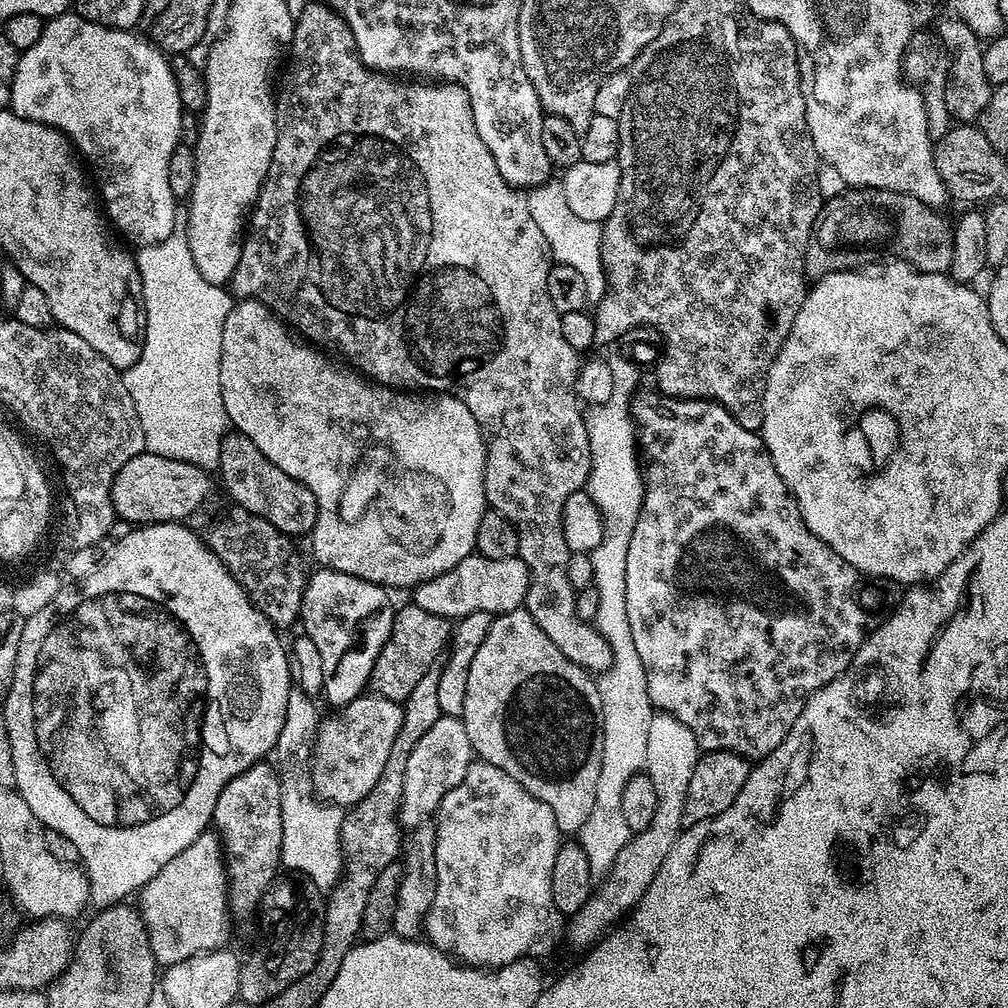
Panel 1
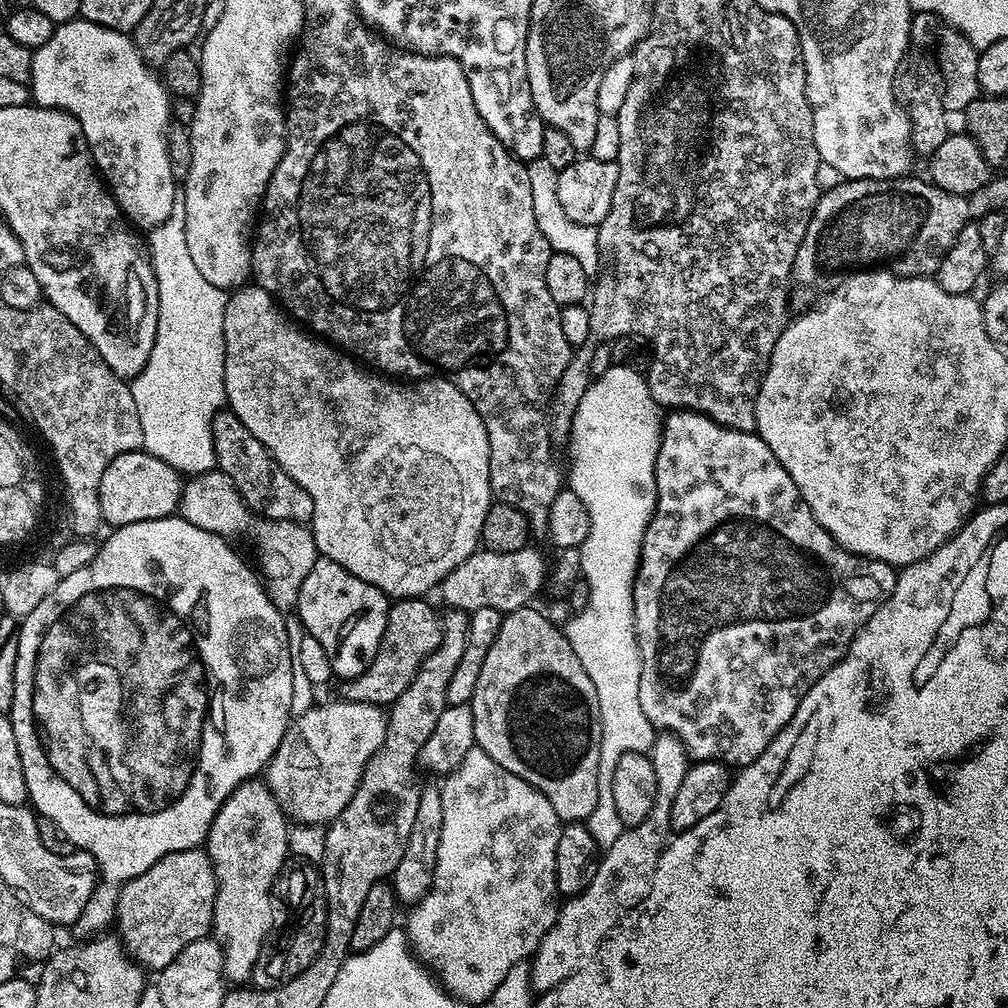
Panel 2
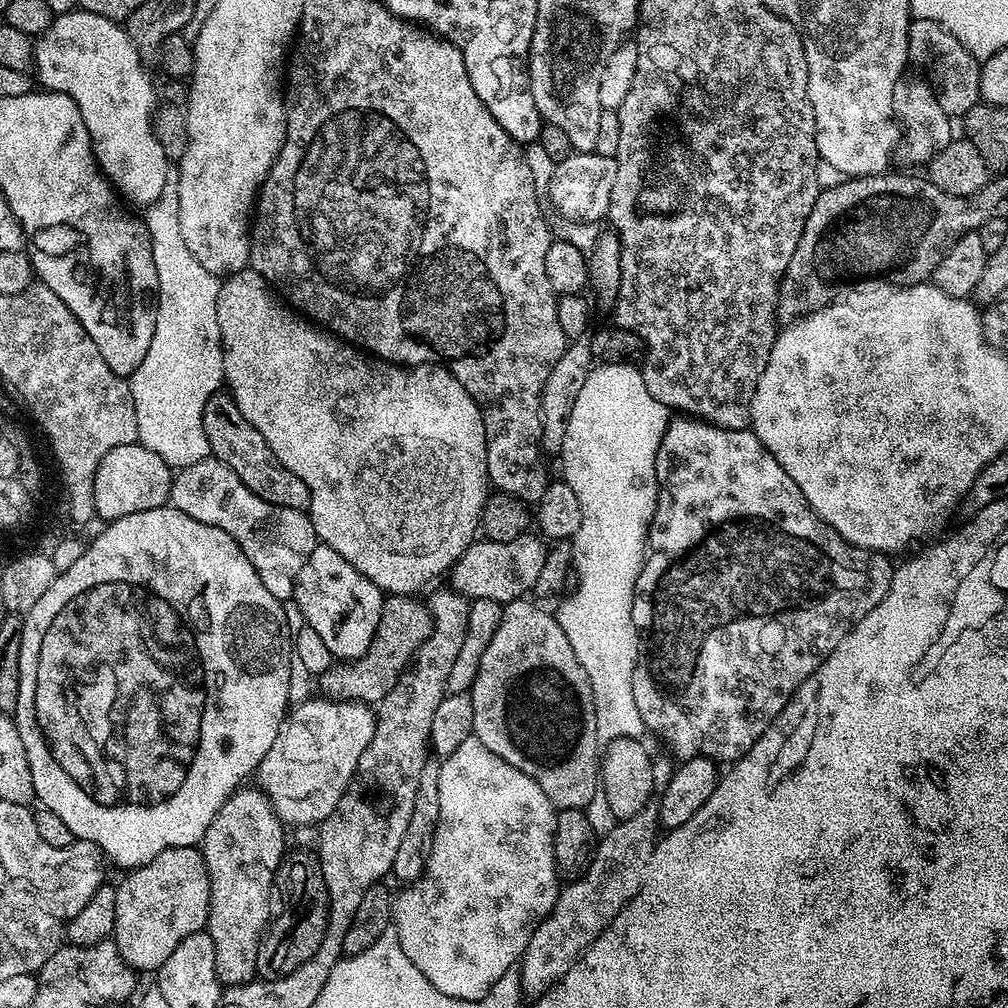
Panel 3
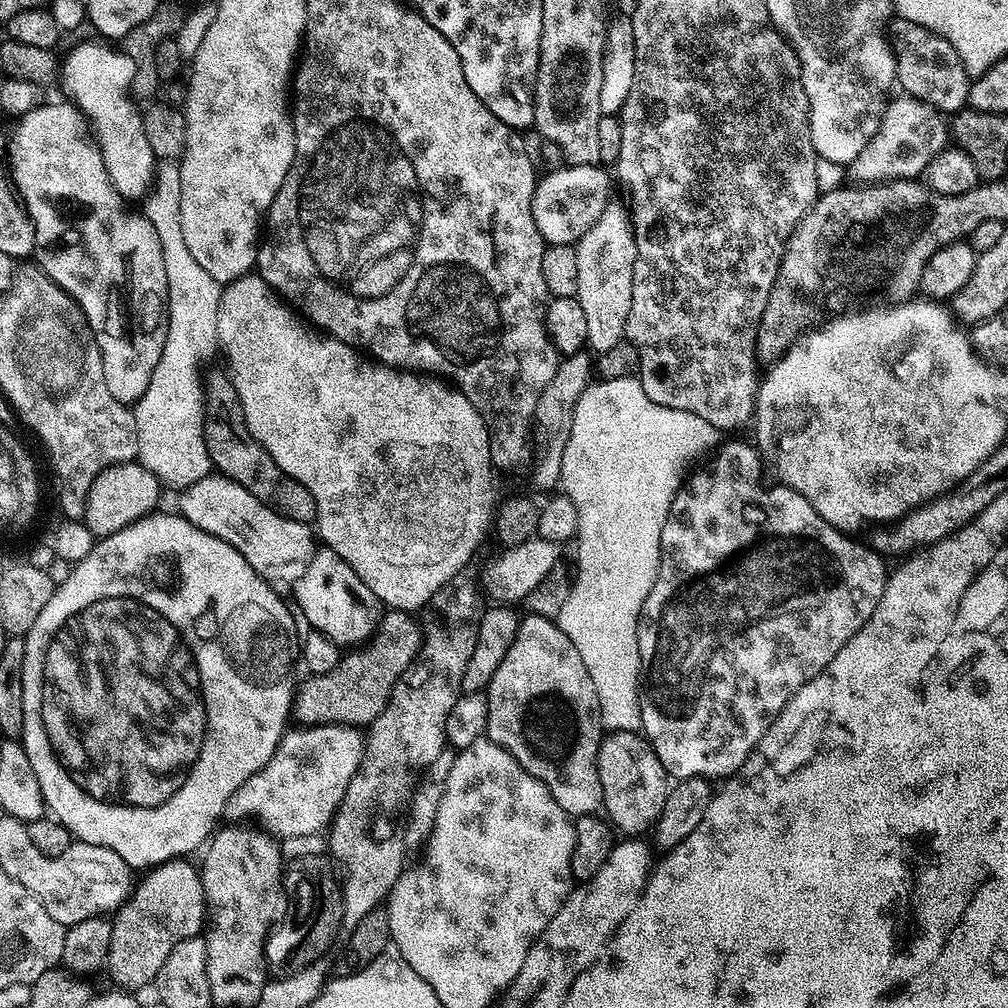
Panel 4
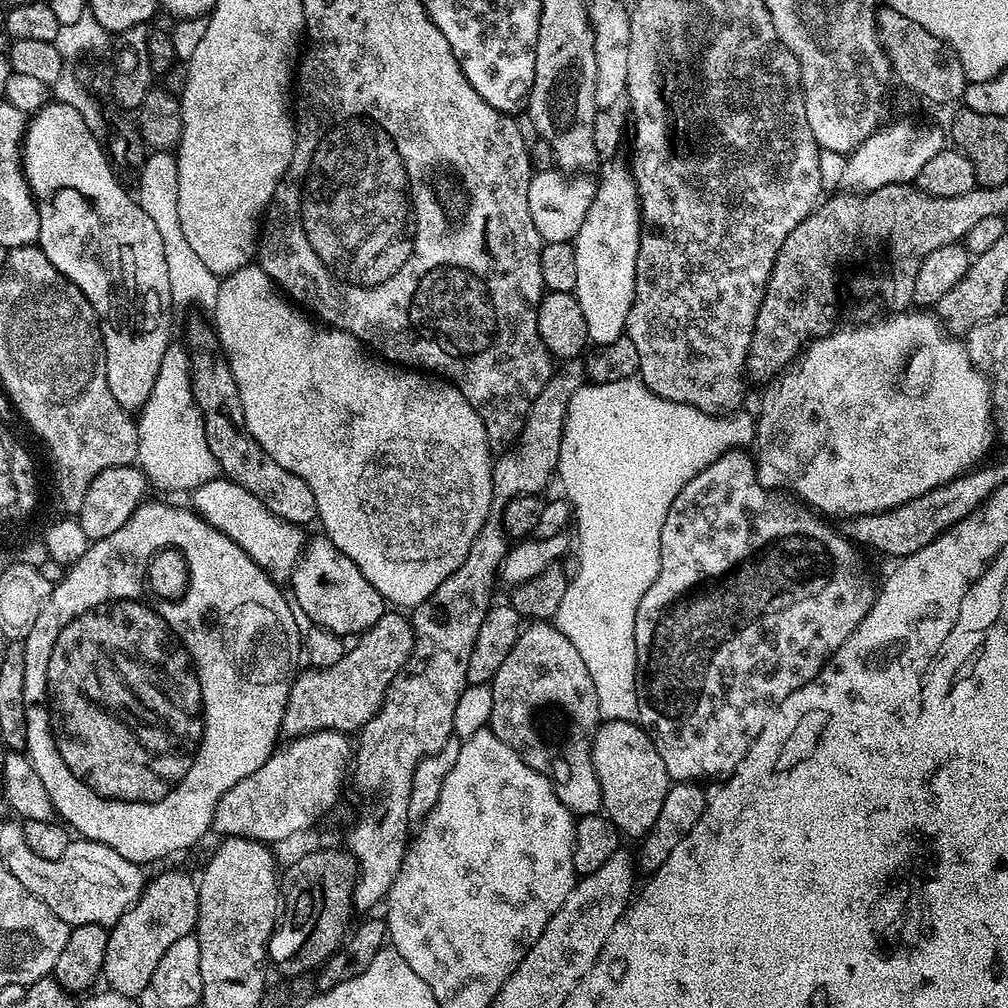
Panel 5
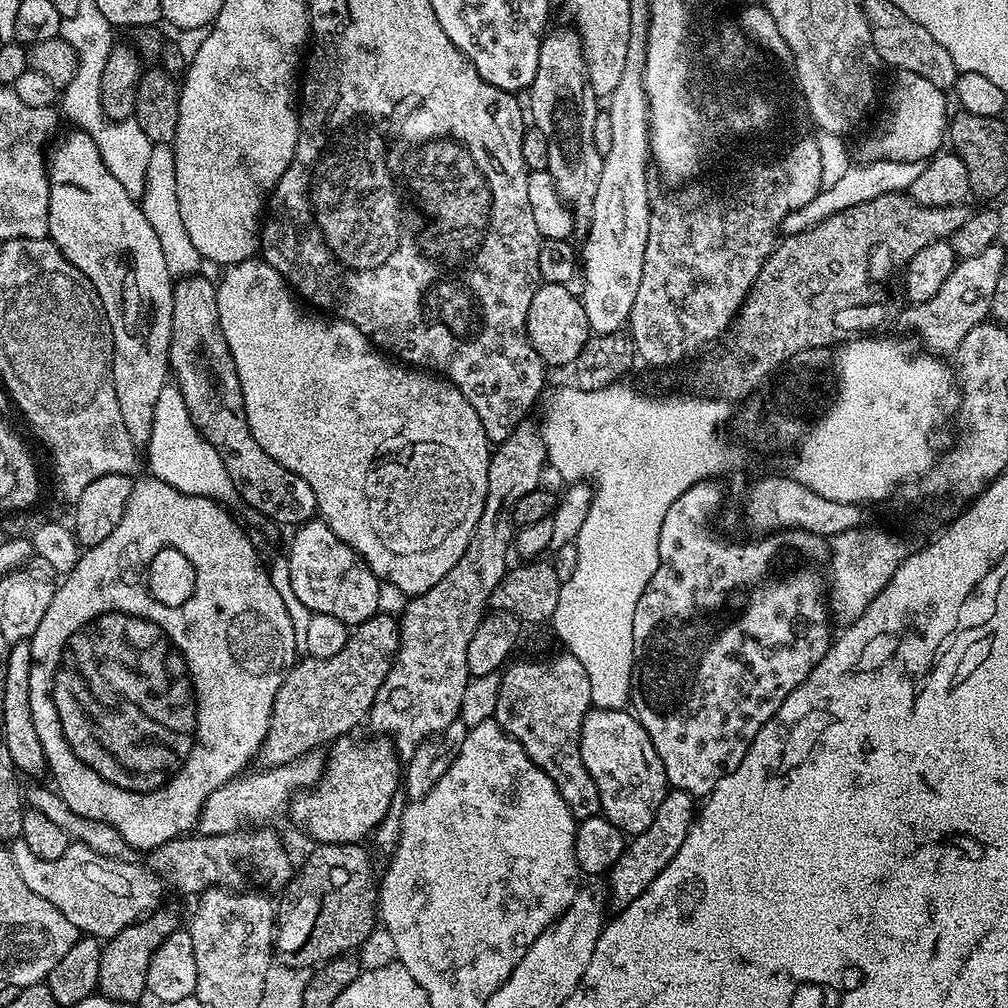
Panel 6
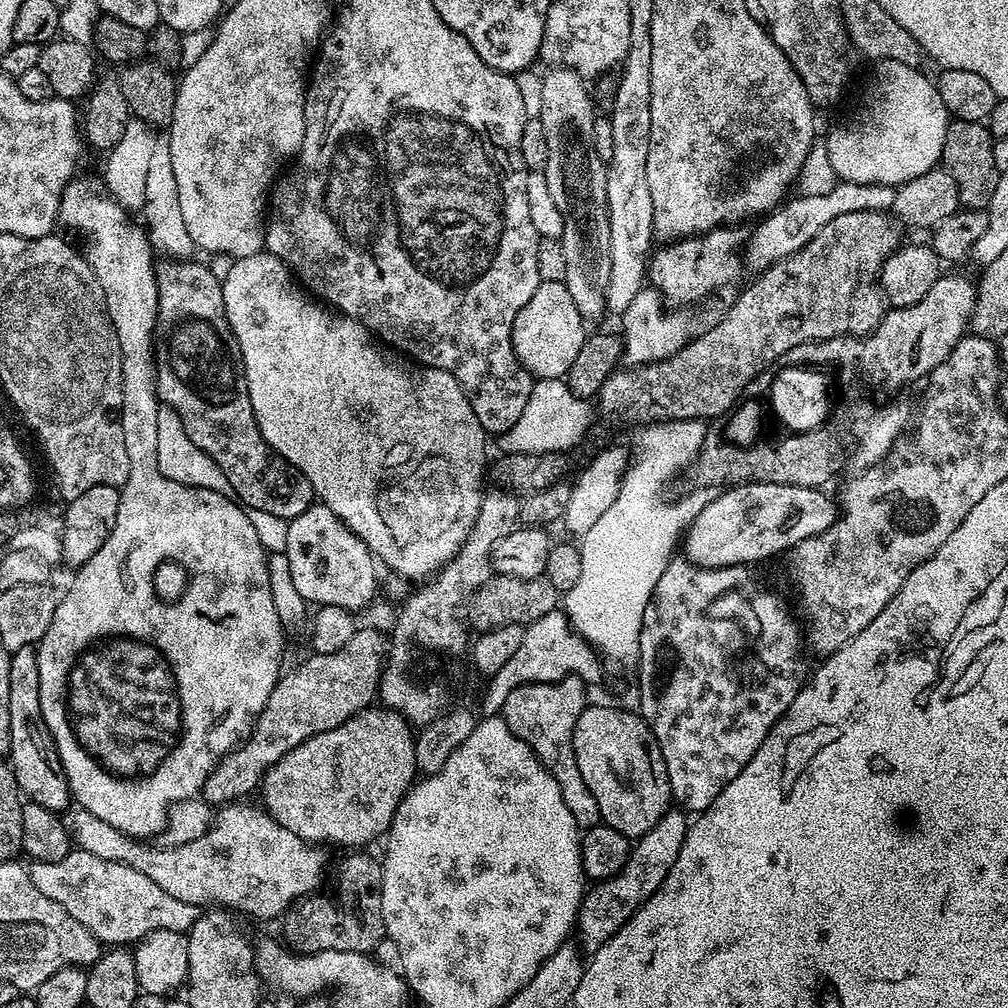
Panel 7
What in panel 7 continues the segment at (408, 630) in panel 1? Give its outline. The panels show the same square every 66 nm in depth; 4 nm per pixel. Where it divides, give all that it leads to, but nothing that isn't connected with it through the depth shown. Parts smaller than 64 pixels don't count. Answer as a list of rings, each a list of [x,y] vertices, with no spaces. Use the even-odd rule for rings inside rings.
[[[357,627],[354,638],[334,654],[312,654],[293,672],[285,671],[270,690],[264,709],[243,742],[228,752],[204,780],[203,799],[213,806],[243,801],[257,791],[266,770],[306,738],[342,726],[377,699],[380,674],[386,663],[386,636],[376,628]]]

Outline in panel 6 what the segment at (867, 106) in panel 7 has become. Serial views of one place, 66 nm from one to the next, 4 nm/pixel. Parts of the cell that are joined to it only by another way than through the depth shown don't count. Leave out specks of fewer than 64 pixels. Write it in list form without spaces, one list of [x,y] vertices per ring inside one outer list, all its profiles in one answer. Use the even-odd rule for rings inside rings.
[[[901,72],[895,78],[888,92],[888,105],[884,108],[880,129],[868,140],[867,155],[874,160],[927,161],[941,151],[946,140],[950,111],[944,101],[945,93],[918,74]]]

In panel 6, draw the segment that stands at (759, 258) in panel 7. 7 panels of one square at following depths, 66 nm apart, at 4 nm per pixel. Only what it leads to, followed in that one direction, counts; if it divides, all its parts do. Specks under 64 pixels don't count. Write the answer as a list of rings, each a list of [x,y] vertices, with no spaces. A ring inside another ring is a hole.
[[[869,159],[868,164],[858,163],[846,170],[846,174],[834,186],[825,188],[806,206],[786,214],[782,228],[789,236],[794,236],[799,232],[810,230],[818,222],[838,214],[842,210],[850,210],[850,206],[858,206],[862,202],[870,202],[882,194],[891,192],[907,193],[910,186],[914,186],[918,174],[922,174],[924,164],[919,160],[874,160]]]

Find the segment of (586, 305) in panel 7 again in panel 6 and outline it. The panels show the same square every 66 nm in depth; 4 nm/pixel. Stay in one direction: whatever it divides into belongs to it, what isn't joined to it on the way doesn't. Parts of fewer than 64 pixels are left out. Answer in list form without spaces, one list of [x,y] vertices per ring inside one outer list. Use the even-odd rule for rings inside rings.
[[[553,27],[547,33],[538,54],[538,74],[534,74],[534,82],[530,89],[532,95],[532,112],[530,108],[530,120],[535,128],[546,134],[548,143],[548,173],[552,176],[554,186],[565,204],[572,209],[574,228],[582,234],[589,231],[592,221],[592,207],[594,206],[595,194],[598,191],[598,180],[602,175],[604,157],[594,146],[594,122],[598,105],[596,105],[597,89],[590,82],[588,67],[584,61],[584,47],[580,41],[580,35],[575,27]]]

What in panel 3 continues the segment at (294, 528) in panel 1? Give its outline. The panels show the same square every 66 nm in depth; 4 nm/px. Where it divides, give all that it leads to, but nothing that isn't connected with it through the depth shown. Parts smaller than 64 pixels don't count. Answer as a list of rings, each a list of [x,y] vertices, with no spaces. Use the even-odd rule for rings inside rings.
[[[221,390],[206,402],[204,411],[204,433],[208,439],[209,453],[225,466],[229,467],[242,482],[266,502],[275,507],[307,509],[312,503],[312,492],[270,450],[266,438],[254,430],[251,422],[238,410],[235,400],[227,391]]]

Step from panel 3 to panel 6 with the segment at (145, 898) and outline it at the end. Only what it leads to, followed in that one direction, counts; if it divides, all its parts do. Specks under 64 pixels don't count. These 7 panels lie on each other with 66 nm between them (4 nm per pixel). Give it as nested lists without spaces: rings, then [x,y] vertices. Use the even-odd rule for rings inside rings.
[[[167,906],[148,913],[143,920],[126,926],[117,936],[111,937],[100,949],[100,965],[98,966],[98,992],[107,1000],[117,1000],[126,1006],[132,1006],[135,1000],[145,999],[146,970],[150,966],[150,958],[154,950],[162,944],[170,934],[178,930],[176,916]]]

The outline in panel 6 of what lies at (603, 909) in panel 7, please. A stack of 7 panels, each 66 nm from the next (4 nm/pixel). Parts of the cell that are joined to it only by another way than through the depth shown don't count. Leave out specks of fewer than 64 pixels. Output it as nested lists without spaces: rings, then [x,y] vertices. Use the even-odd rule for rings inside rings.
[[[668,791],[666,798],[662,798],[662,806],[658,806],[658,814],[654,818],[654,822],[650,822],[650,826],[646,826],[646,830],[642,830],[642,834],[631,837],[625,843],[622,858],[618,858],[618,862],[612,867],[611,872],[607,873],[606,888],[610,893],[611,903],[613,900],[616,906],[623,906],[634,902],[634,898],[638,898],[638,894],[645,892],[650,886],[650,882],[654,882],[654,878],[658,878],[658,874],[662,874],[662,870],[666,870],[670,858],[674,858],[674,854],[678,854],[678,846],[682,846],[682,842],[686,842],[686,834],[697,815],[698,804],[690,793]]]

